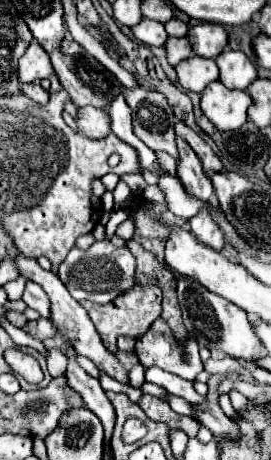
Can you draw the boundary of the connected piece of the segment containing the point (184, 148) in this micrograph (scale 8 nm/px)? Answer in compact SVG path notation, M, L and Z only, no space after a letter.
M177 138L177 150L179 150L179 162L177 162L177 176L185 190L201 200L209 200L213 194L211 180L201 168L201 162L197 154L187 146L185 140Z

